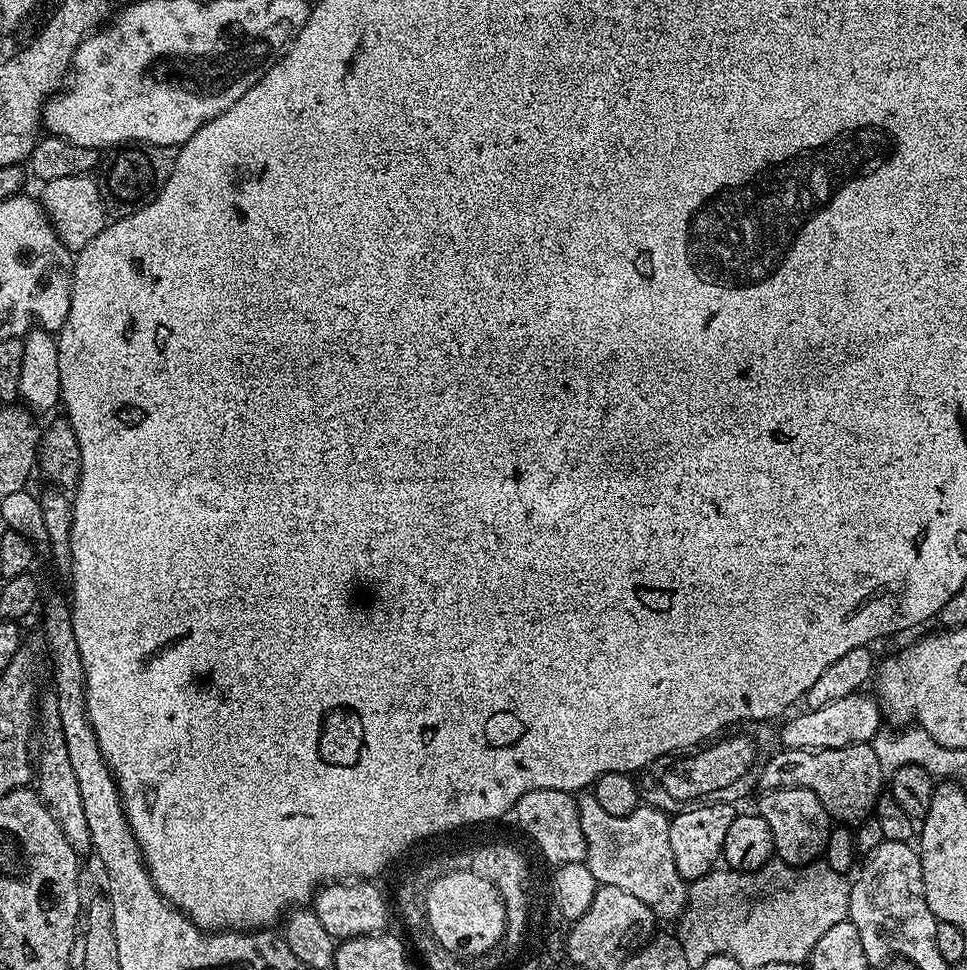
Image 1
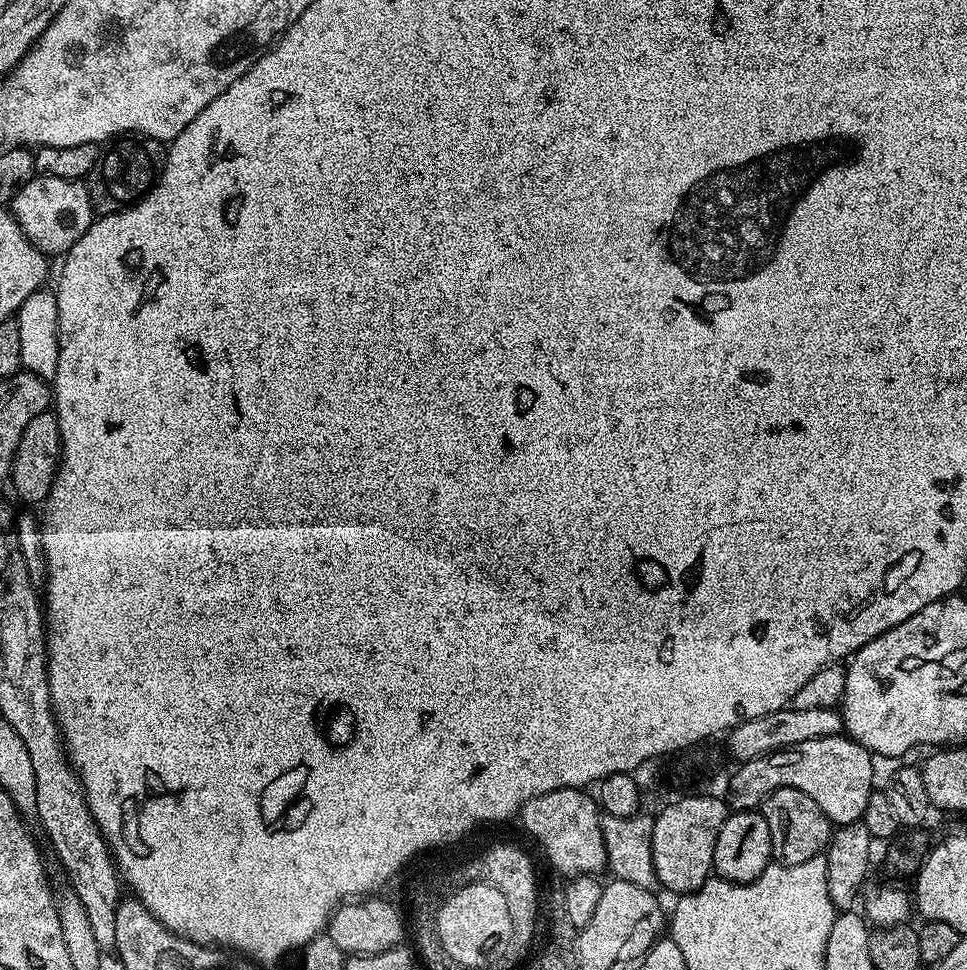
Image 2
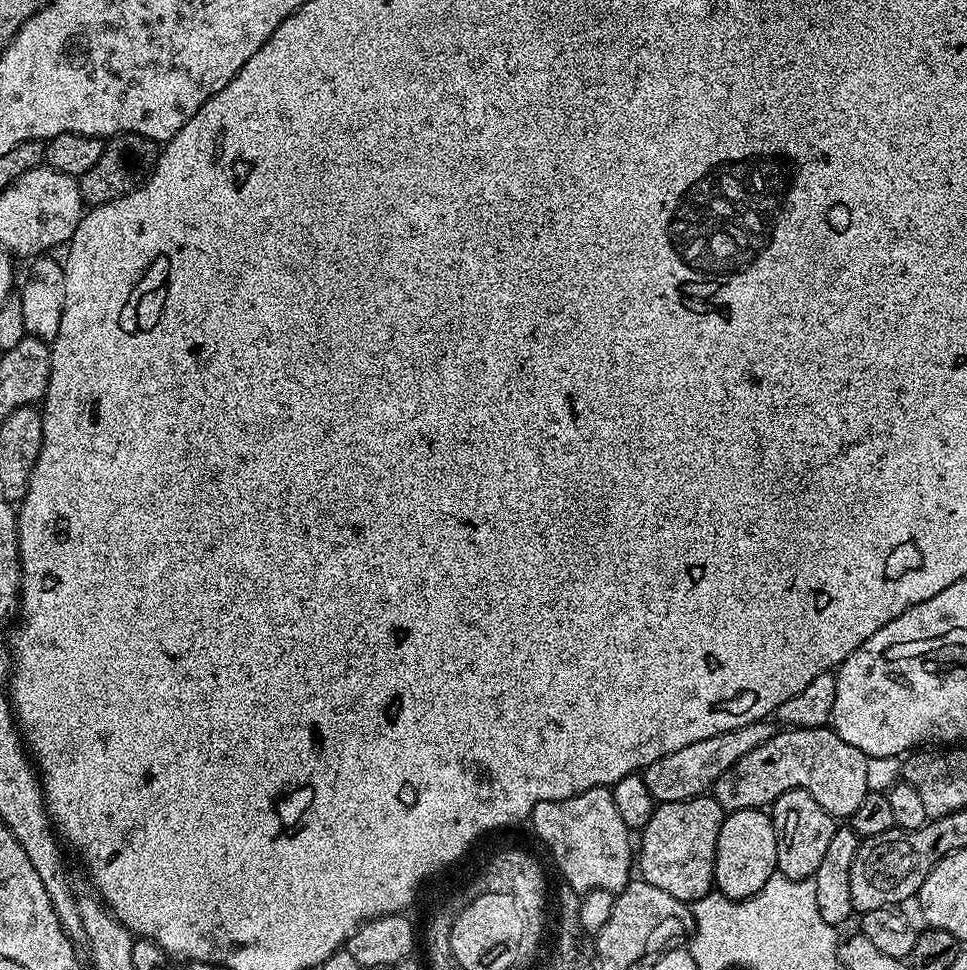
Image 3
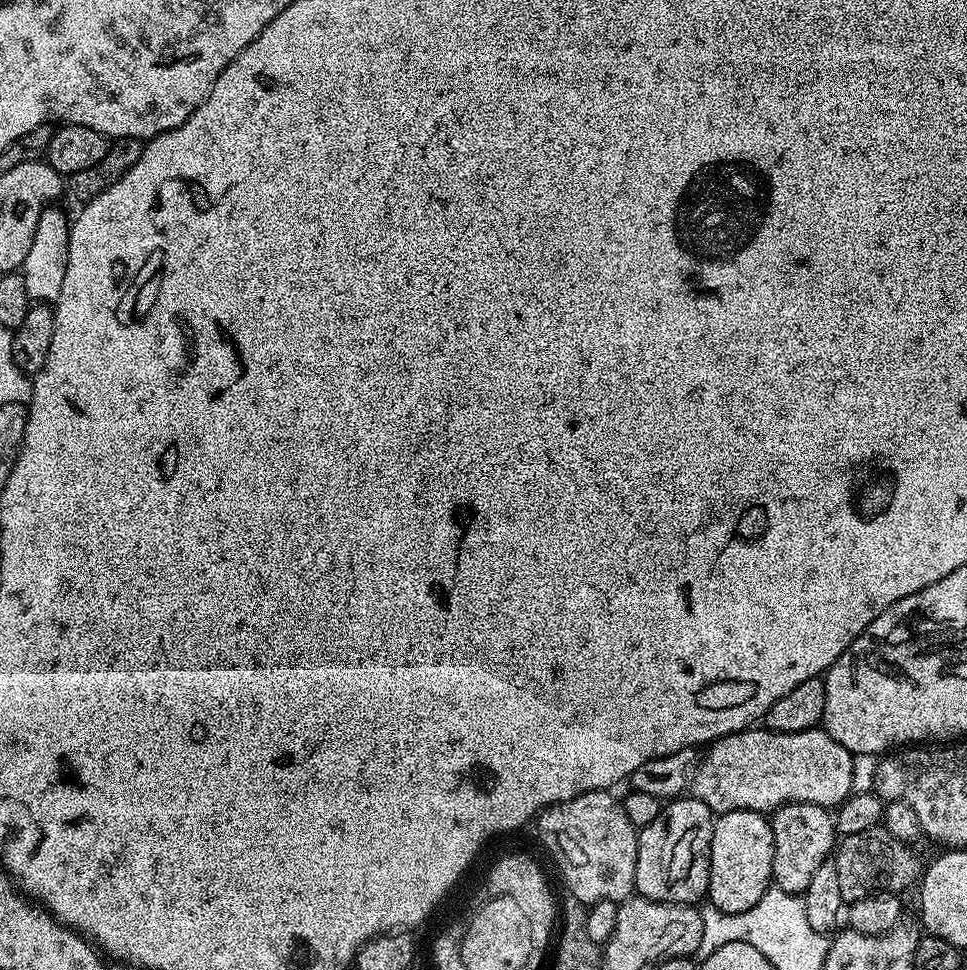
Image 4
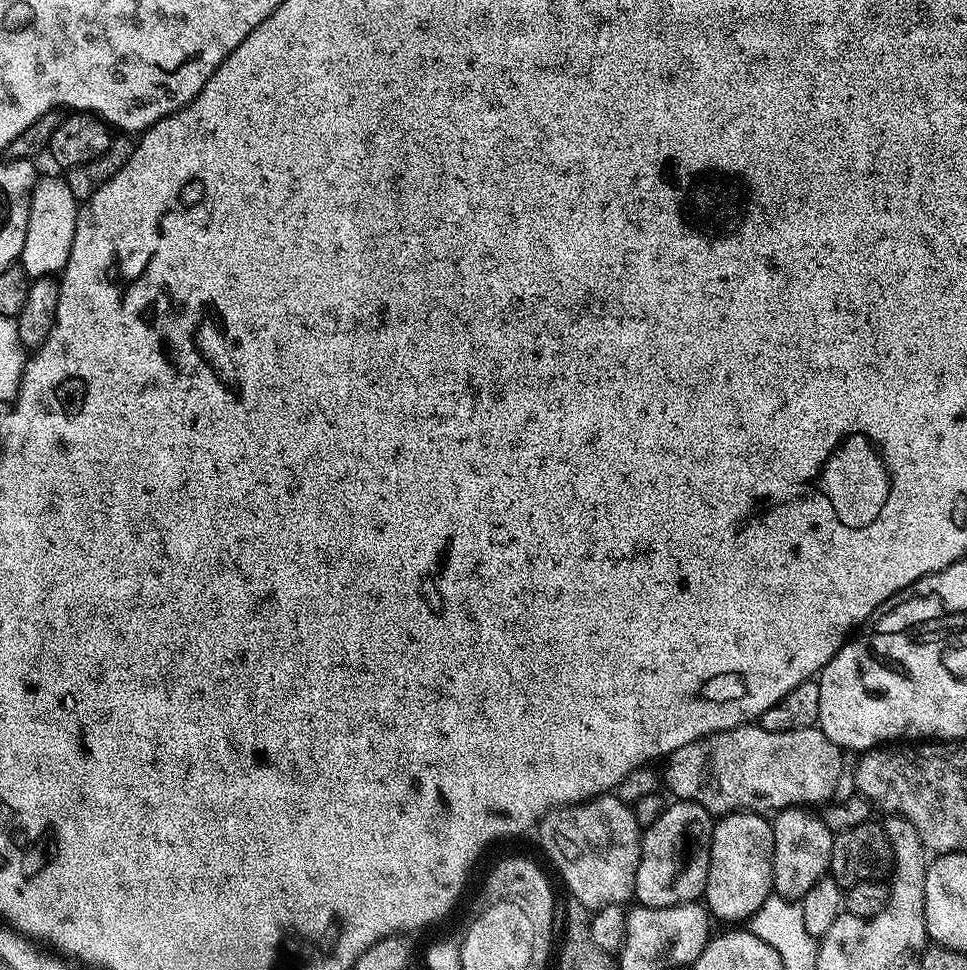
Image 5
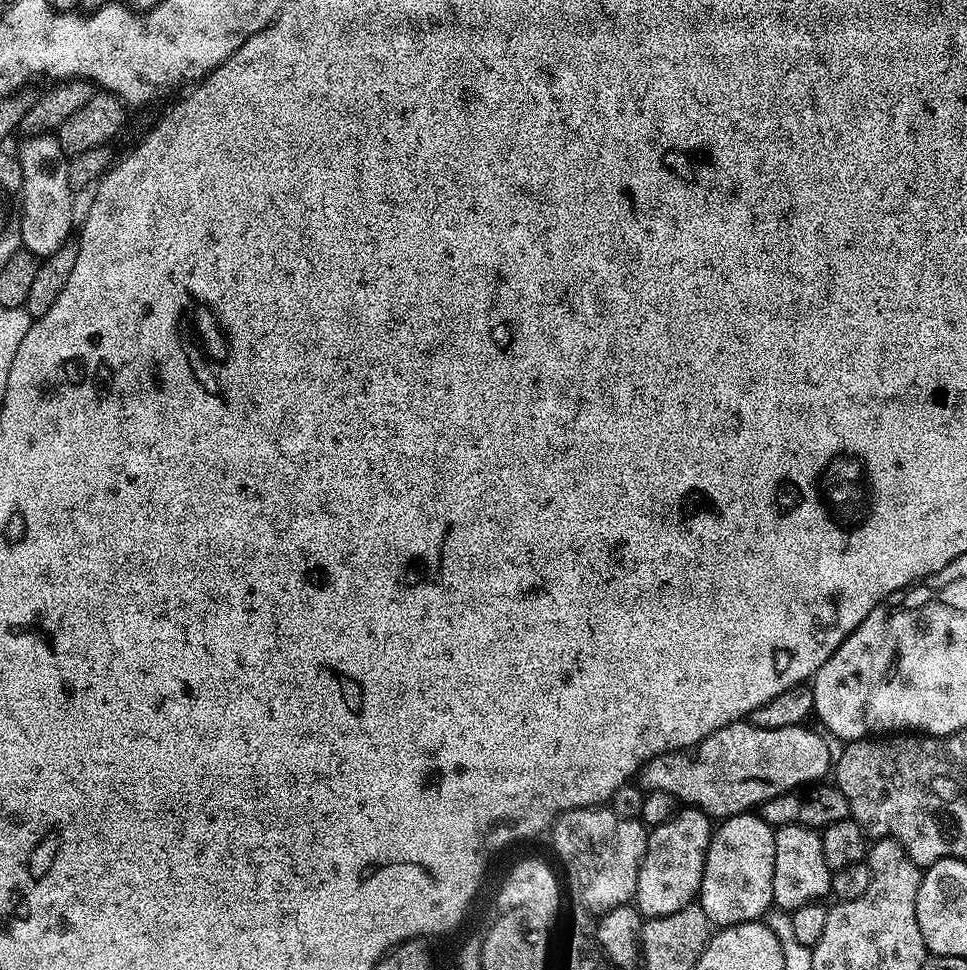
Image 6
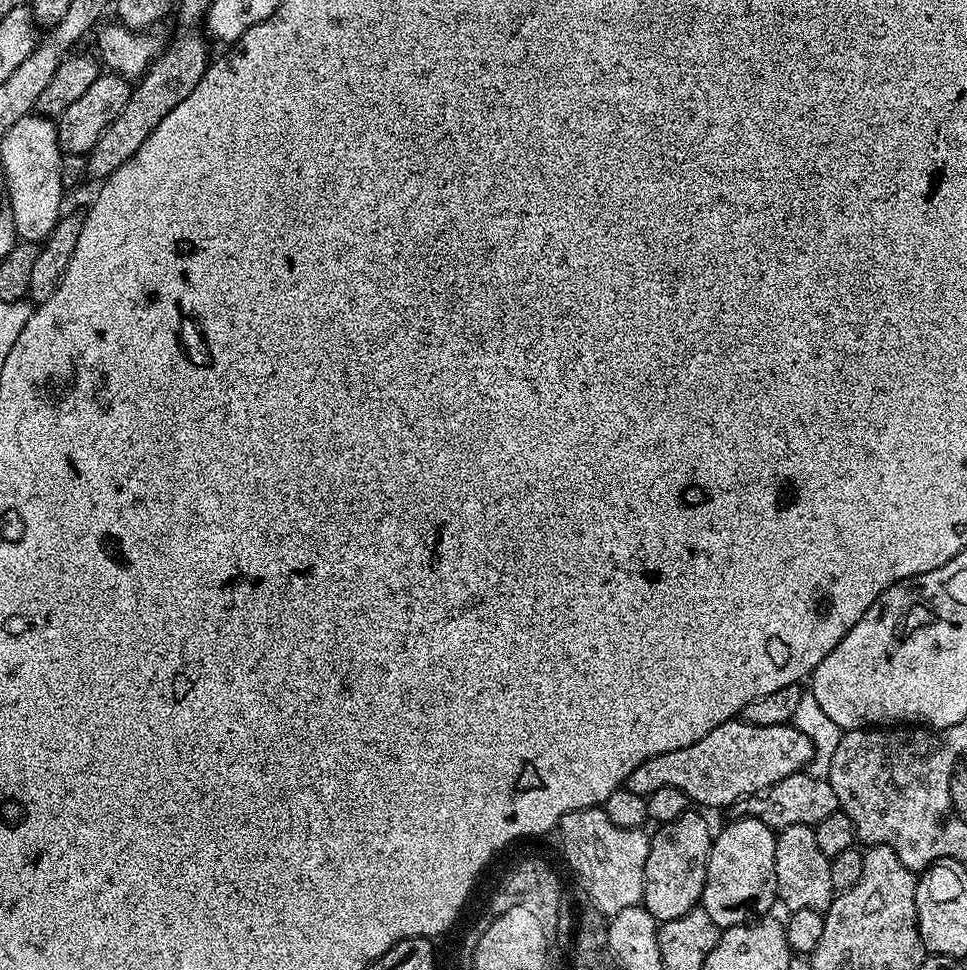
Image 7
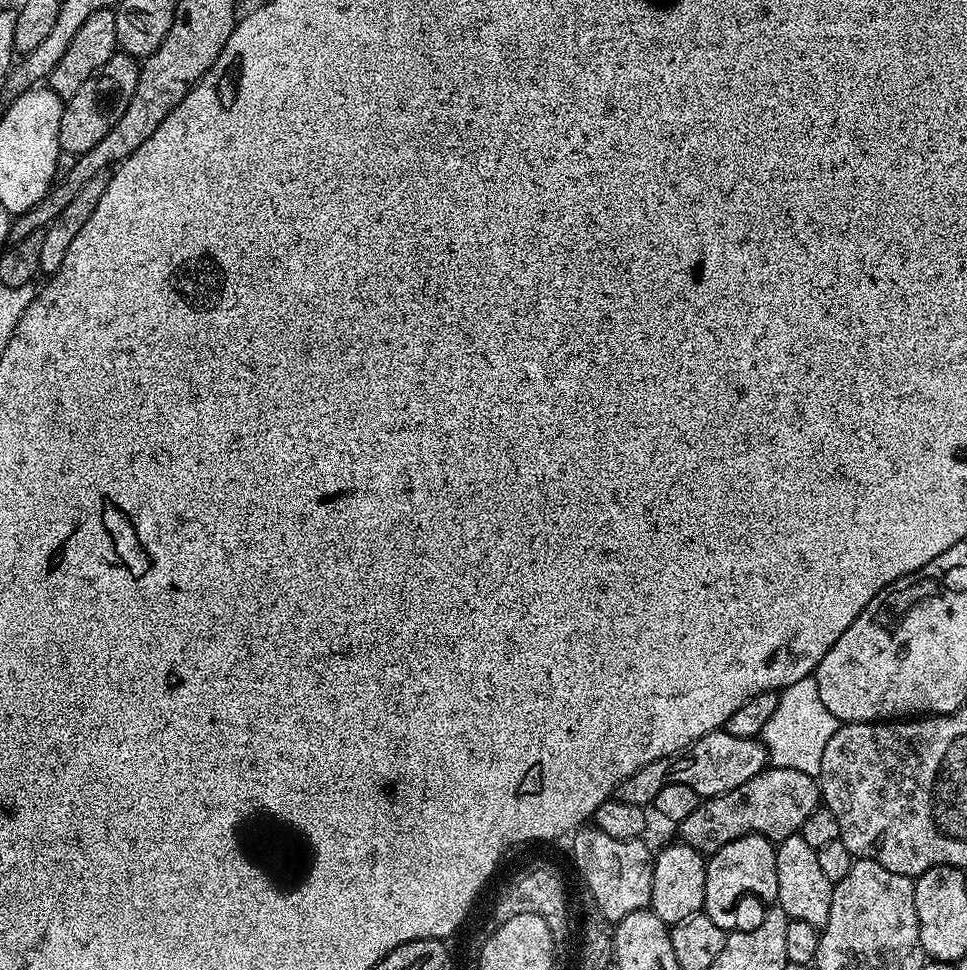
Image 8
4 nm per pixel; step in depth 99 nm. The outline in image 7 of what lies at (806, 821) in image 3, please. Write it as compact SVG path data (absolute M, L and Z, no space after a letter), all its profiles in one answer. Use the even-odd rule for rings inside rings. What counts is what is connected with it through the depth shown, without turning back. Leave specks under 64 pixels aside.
M813 825L786 826L776 832L774 874L776 895L779 903L781 905L784 903L788 912L814 910L825 913L828 911L834 895L830 882L830 857L822 854L822 850L818 847L816 829Z

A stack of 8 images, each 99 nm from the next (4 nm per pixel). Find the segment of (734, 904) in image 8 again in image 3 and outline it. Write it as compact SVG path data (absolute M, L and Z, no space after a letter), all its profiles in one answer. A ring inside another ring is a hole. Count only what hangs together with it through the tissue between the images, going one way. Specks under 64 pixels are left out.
M747 808L725 815L716 839L715 891L731 900L745 900L758 894L778 872L778 842L774 838L772 817L759 808Z

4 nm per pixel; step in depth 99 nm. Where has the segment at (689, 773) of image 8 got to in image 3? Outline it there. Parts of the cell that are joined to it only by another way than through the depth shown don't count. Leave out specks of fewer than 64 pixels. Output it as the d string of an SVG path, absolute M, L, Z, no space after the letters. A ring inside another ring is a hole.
M828 726L780 730L770 742L762 742L762 746L738 758L738 762L716 780L714 795L725 813L730 813L747 808L767 809L779 796L786 794L786 790L801 788L831 816L851 818L869 791L868 759L858 746L842 742Z

